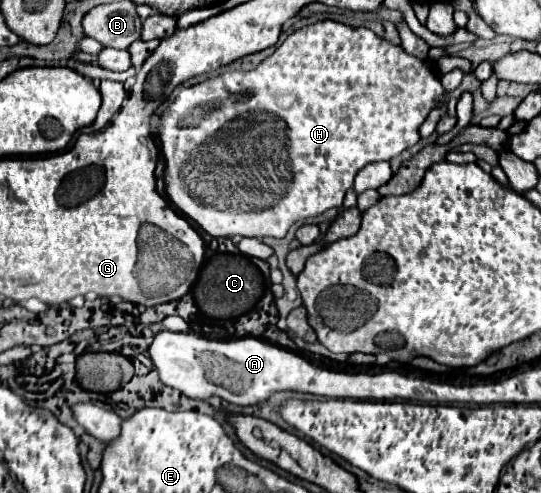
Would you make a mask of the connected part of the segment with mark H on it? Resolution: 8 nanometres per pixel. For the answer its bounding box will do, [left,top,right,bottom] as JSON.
[155,21,445,239]

